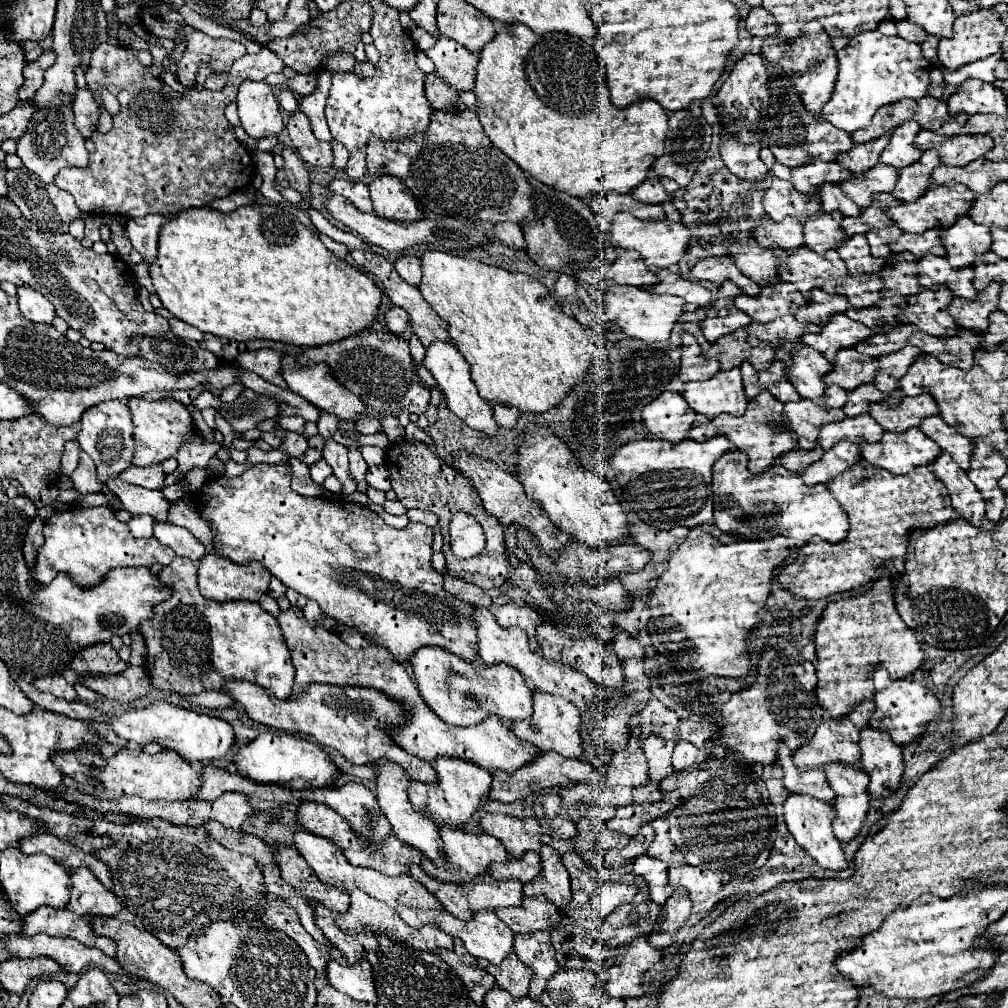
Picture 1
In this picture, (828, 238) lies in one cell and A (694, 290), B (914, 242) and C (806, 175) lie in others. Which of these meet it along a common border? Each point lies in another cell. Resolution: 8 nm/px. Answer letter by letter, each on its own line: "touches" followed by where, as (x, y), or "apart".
A: apart
B: apart
C: apart

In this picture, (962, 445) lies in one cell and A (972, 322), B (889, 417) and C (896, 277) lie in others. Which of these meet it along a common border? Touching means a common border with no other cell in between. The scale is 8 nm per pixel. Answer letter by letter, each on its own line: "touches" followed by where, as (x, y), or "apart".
A: apart
B: touches (927, 418)
C: apart

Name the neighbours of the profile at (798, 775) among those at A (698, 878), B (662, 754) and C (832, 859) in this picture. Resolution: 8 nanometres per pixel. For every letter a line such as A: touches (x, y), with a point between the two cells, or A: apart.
A: apart
B: apart
C: touches (813, 797)

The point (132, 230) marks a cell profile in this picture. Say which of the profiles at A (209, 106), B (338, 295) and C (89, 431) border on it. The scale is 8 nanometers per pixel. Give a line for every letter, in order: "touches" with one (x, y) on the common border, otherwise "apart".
A: touches (148, 215)
B: touches (157, 242)
C: apart

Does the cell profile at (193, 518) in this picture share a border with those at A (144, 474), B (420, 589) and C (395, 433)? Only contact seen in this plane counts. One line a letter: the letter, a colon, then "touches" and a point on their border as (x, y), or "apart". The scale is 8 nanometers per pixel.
A: apart
B: touches (209, 527)
C: apart

